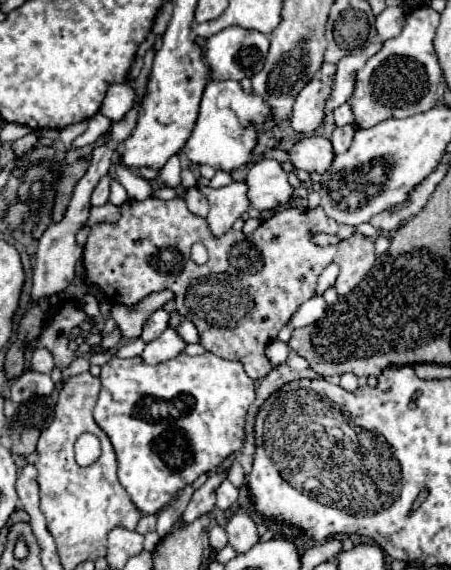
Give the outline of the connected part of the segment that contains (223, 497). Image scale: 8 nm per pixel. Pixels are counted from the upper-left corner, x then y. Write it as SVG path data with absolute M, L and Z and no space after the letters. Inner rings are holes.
M223 480L219 484L219 488L215 490L215 494L217 494L217 508L227 510L227 508L231 508L231 504L235 504L235 500L239 496L239 490L229 480Z

